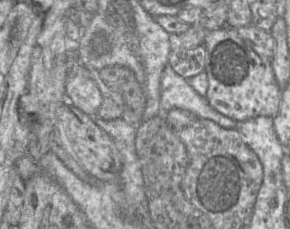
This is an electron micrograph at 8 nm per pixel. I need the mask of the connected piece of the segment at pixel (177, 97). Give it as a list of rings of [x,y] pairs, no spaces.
[[[169,64],[161,76],[160,114],[166,115],[171,109],[183,109],[194,114],[198,119],[207,119],[224,128],[235,127],[235,120],[213,109],[206,98],[200,96],[179,76]]]

